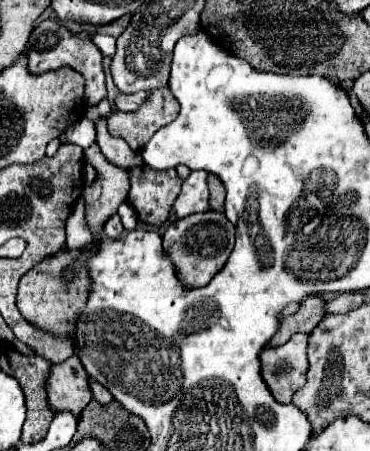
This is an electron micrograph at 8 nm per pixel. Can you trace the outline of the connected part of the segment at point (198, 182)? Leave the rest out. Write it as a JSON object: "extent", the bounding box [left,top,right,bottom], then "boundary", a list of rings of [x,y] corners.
{"extent":[174,171,208,217],"boundary":[[[192,171],[182,185],[182,193],[174,203],[178,217],[188,217],[192,213],[208,211],[208,185],[204,171]]]}

